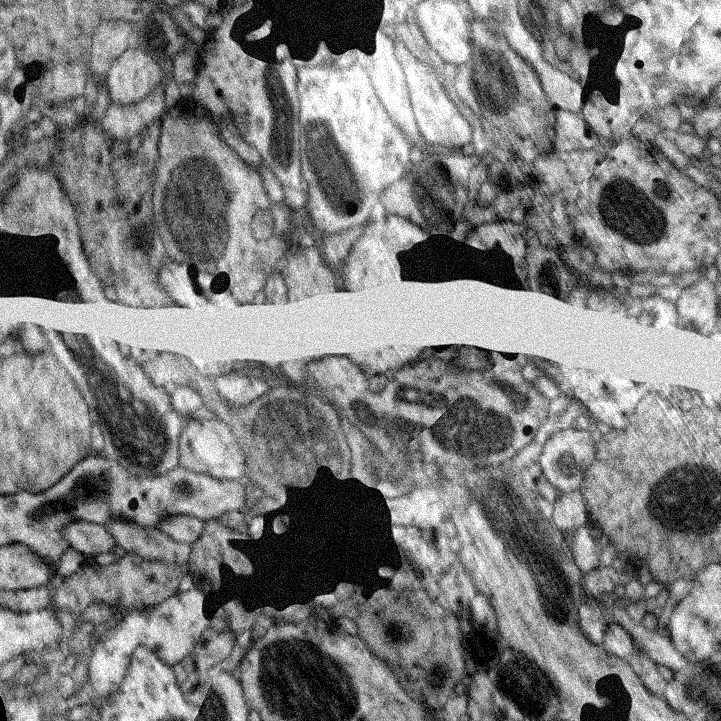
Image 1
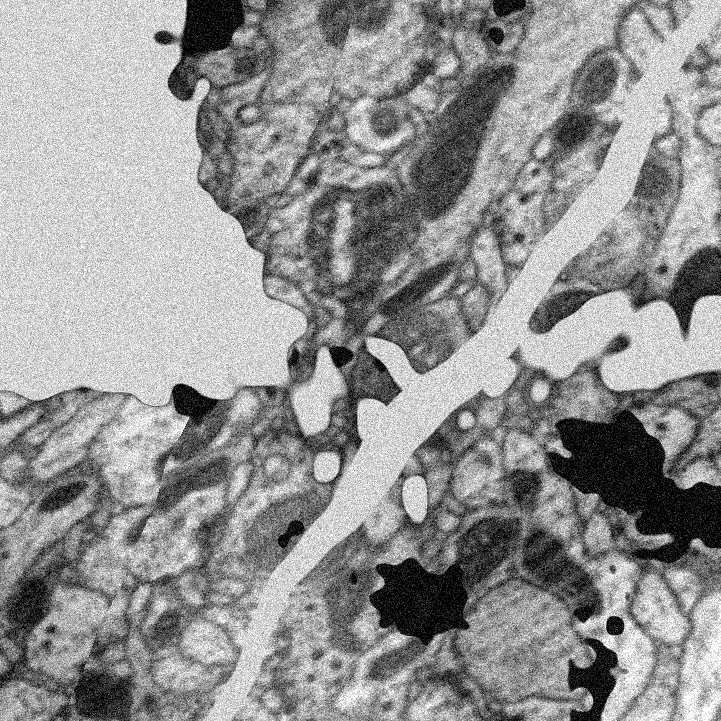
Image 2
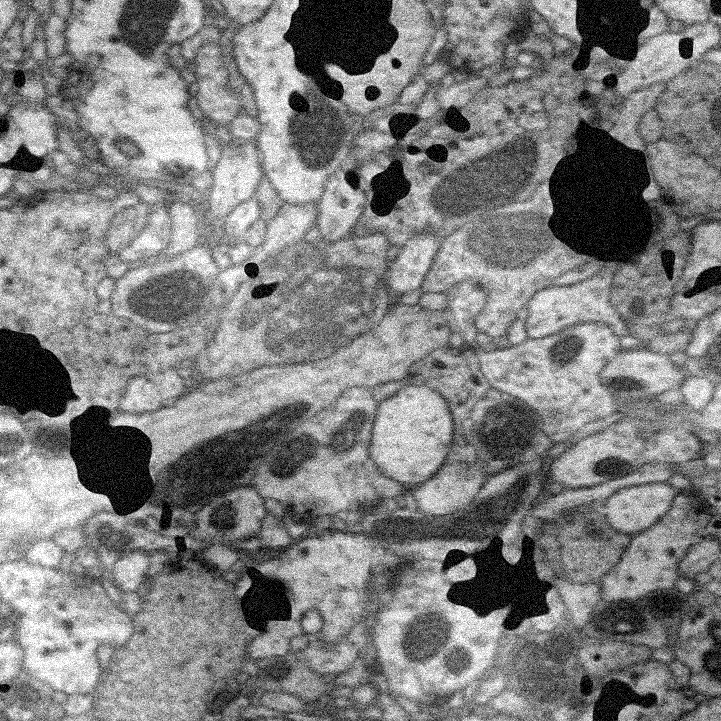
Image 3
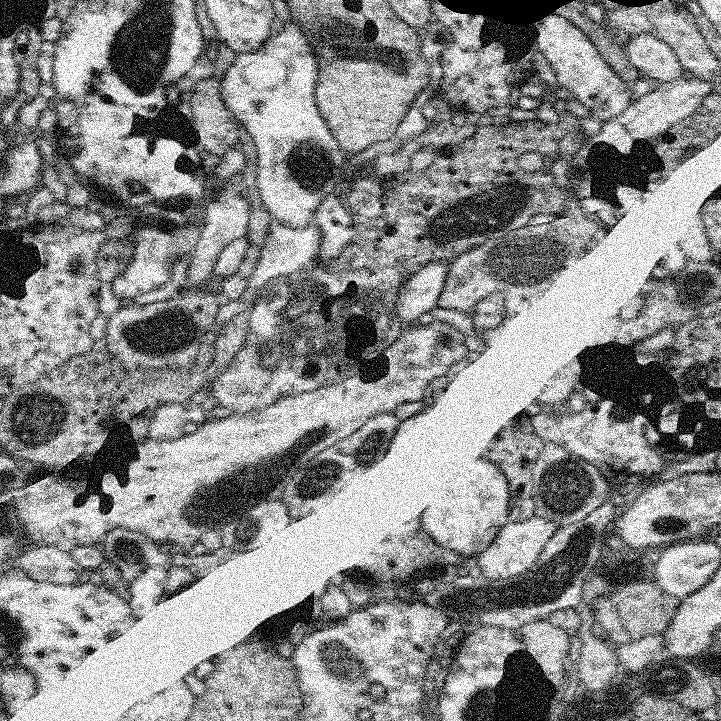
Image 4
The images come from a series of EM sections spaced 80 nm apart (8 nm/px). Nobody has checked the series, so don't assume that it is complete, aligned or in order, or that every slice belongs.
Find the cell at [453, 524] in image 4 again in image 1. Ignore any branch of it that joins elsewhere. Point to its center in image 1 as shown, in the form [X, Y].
[392, 267]

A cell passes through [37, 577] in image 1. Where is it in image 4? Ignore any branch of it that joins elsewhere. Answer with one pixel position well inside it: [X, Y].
[243, 15]

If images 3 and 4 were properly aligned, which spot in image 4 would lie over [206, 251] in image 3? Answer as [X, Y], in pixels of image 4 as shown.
[202, 285]

